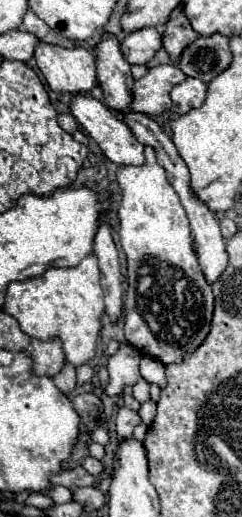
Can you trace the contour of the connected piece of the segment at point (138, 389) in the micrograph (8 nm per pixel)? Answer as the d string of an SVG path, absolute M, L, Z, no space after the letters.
M139 381L133 385L133 397L139 401L139 403L145 403L149 399L149 383L147 381Z

